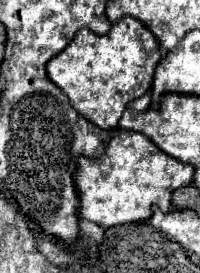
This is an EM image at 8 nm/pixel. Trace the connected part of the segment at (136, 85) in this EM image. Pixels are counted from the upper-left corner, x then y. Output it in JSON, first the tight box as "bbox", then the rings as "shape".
{"bbox":[46,16,162,130],"shape":[[[126,16],[104,36],[80,30],[72,42],[48,62],[46,70],[54,84],[70,96],[72,106],[84,118],[104,130],[112,130],[118,126],[126,104],[144,96],[152,88],[154,70],[160,60],[162,50],[156,36],[140,20]]]}

